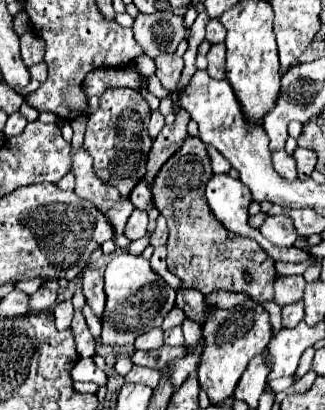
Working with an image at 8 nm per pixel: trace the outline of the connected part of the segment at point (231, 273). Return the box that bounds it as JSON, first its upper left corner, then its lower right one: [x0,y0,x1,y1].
[151,137,275,301]

